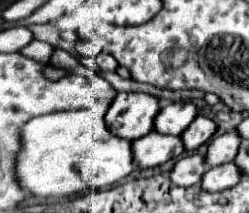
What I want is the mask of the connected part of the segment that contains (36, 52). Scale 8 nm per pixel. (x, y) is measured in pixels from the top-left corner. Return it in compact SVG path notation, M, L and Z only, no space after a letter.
M34 40L30 42L26 48L20 50L24 56L28 58L34 58L36 62L42 62L42 64L48 64L52 54L54 54L54 46L50 46L48 42L40 42L40 40Z

